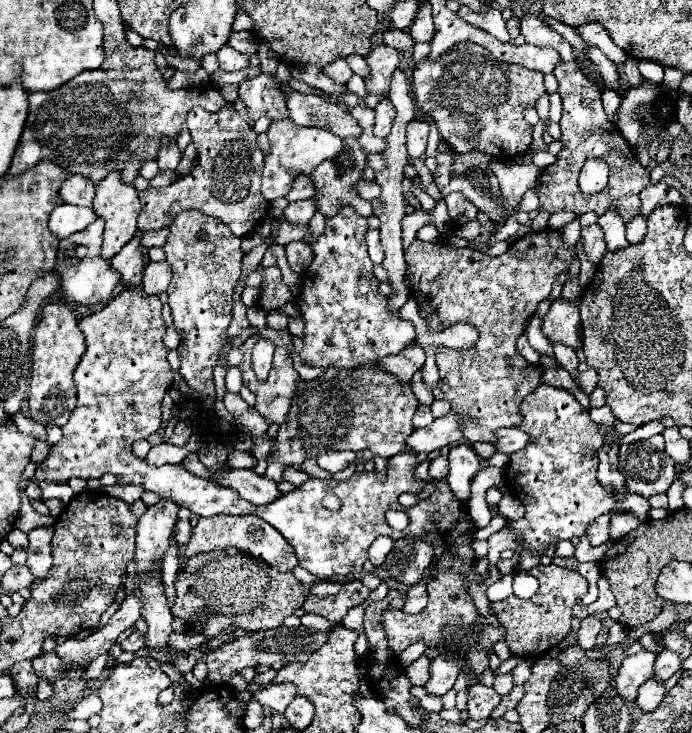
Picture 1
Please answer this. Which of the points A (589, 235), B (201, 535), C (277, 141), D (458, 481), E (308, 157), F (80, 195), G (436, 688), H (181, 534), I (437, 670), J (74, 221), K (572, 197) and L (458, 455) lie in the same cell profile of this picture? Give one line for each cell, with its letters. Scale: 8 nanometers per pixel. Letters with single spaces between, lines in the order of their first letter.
A
B
C E
D L
F
G I
H
J
K

